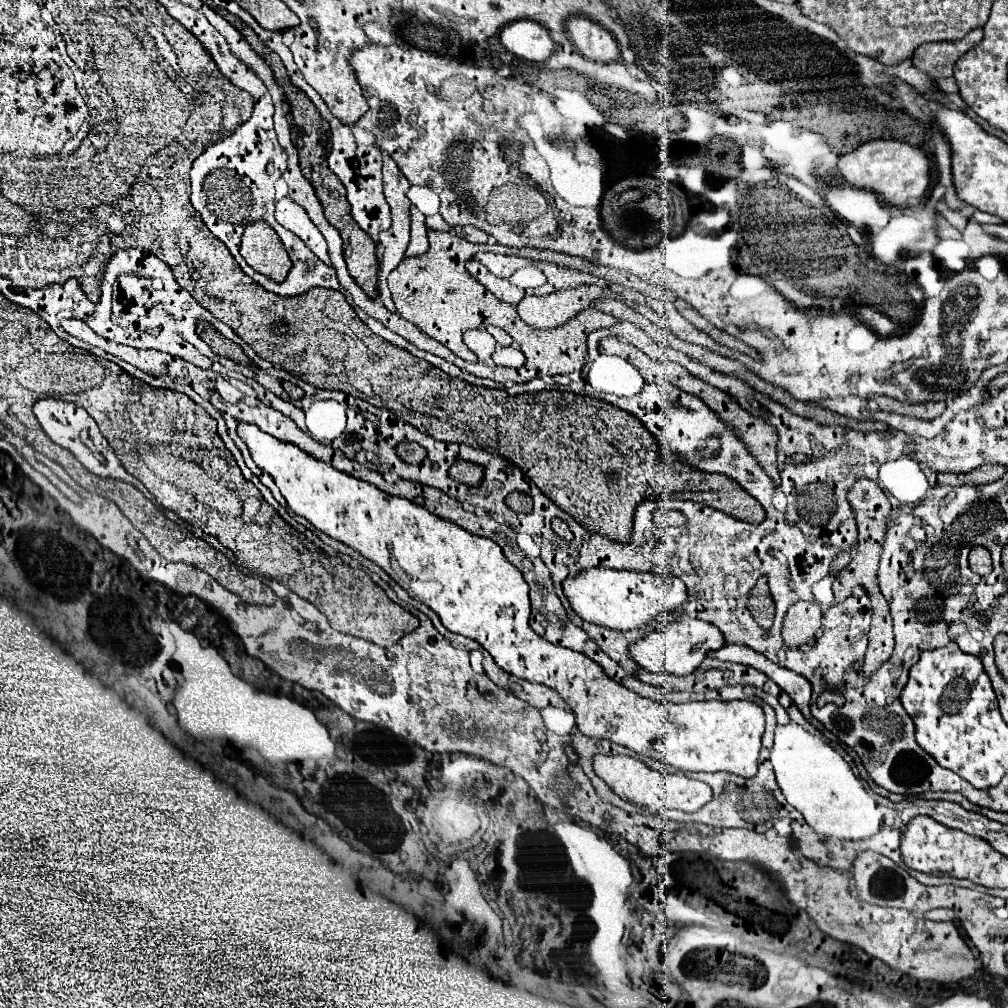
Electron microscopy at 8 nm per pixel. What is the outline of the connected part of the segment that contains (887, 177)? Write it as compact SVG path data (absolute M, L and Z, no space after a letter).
M871 140L855 148L853 152L841 156L839 172L843 178L855 186L877 194L889 206L905 208L917 202L929 188L929 160L927 154L907 142L899 140Z

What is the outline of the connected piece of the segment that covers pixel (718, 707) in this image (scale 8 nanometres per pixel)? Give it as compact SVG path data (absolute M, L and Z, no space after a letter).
M239 424L239 436L247 442L255 464L271 474L289 508L307 518L317 530L325 532L333 540L339 540L353 550L361 552L367 560L375 562L383 568L401 588L409 592L411 598L427 604L437 616L441 624L455 634L471 638L479 642L481 648L489 650L495 664L521 680L543 684L553 688L573 710L575 722L581 734L589 738L605 738L609 742L621 744L625 748L635 750L637 754L661 760L665 764L675 766L681 772L731 772L743 778L753 778L757 774L757 760L761 750L761 736L765 730L763 710L755 702L733 700L733 702L689 702L689 704L661 704L655 700L641 698L629 692L619 682L605 678L601 668L593 664L587 656L579 652L561 648L547 642L533 632L529 626L529 586L525 584L521 572L503 556L501 548L483 536L469 534L457 524L449 524L431 512L423 512L417 504L409 504L409 500L401 500L397 496L385 496L379 488L365 484L353 476L345 476L337 472L333 466L327 466L321 460L313 460L313 456L301 452L293 444L285 444L281 440L273 440L273 436L261 432L253 424Z

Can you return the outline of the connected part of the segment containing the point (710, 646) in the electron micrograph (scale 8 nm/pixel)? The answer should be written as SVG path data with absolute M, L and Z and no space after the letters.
M677 616L665 622L659 622L651 634L645 638L633 642L629 646L629 656L631 660L647 670L647 672L657 672L657 674L675 674L675 676L687 676L697 670L697 666L703 662L707 652L719 650L725 642L721 640L721 632L717 626L689 618L689 616Z

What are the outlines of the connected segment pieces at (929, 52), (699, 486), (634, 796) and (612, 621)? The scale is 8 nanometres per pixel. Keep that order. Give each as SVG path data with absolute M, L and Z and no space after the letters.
M975 28L961 40L951 42L927 42L921 44L913 54L913 64L933 80L953 76L953 66L957 58L961 58L965 52L969 52L975 44L983 40L983 30Z
M693 470L693 502L711 506L749 524L761 524L765 520L761 504L727 476Z
M593 756L593 772L623 800L645 808L651 814L667 812L667 810L683 810L683 812L697 812L711 800L709 784L701 780L687 778L683 774L663 774L657 770L647 768L641 760L631 756Z
M601 566L587 568L575 576L565 578L563 592L577 616L591 624L599 624L613 630L641 628L647 620L657 618L661 612L675 610L687 600L687 588L675 576L639 570L611 570Z

